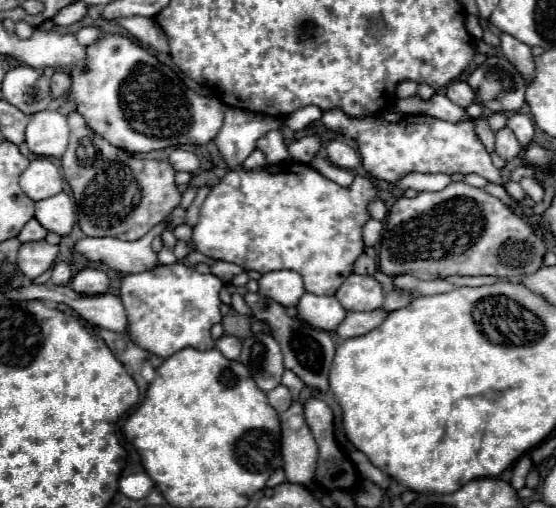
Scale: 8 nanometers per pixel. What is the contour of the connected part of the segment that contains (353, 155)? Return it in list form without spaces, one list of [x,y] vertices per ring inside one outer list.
[[[333,139],[327,143],[327,157],[333,165],[341,169],[355,169],[361,163],[361,157],[353,149],[353,145],[343,139]]]

